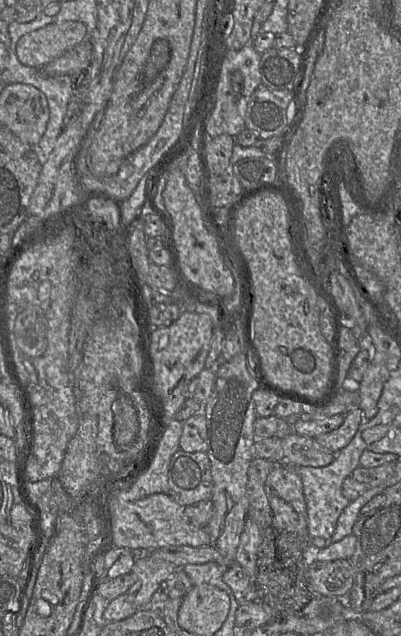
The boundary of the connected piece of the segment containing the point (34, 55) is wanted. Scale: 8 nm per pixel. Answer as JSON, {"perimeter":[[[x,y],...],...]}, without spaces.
{"perimeter":[[[80,21],[50,23],[28,32],[17,42],[19,61],[30,67],[44,67],[82,42],[87,27]]]}

